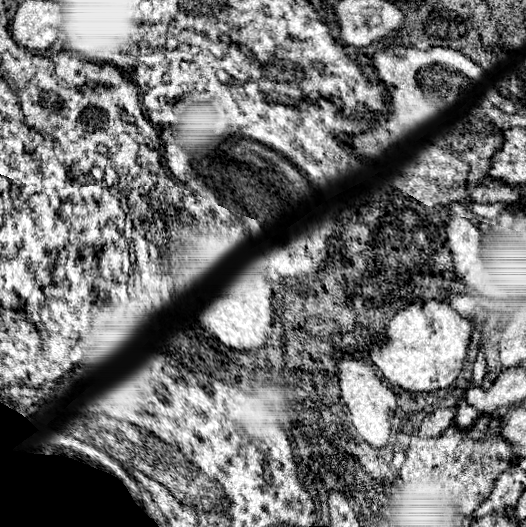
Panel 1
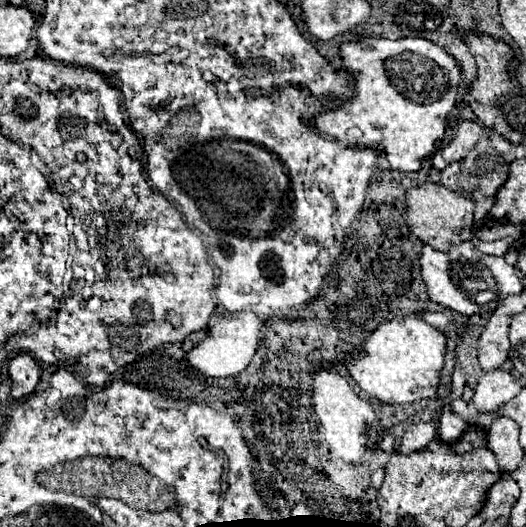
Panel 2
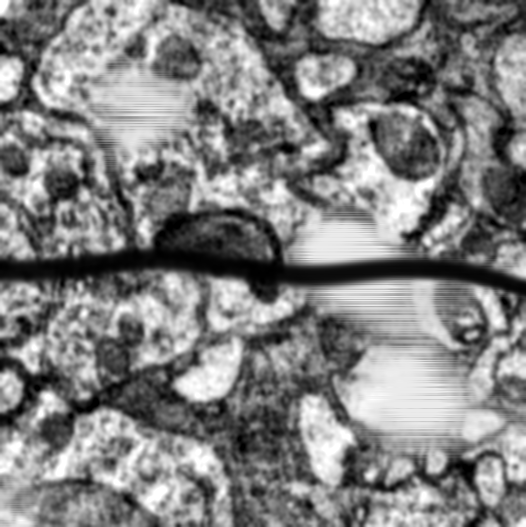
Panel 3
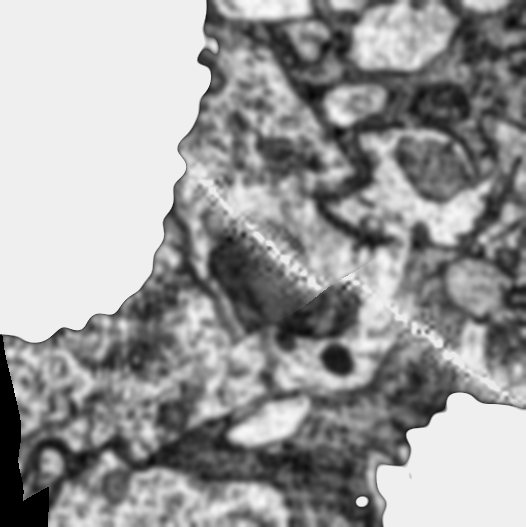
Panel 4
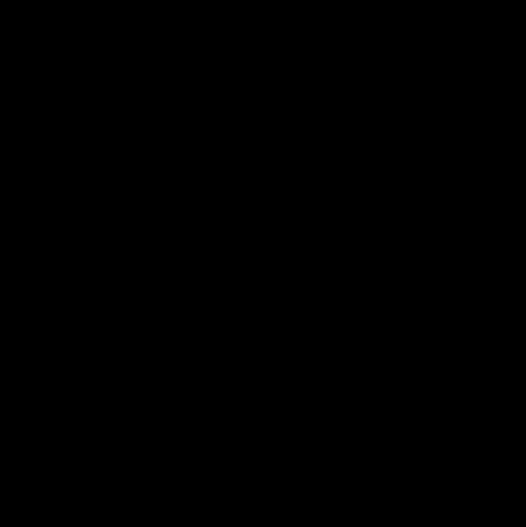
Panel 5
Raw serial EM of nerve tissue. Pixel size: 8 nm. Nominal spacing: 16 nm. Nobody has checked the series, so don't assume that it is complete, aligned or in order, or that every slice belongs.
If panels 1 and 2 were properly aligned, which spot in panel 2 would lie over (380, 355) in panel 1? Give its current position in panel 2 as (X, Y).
(359, 368)

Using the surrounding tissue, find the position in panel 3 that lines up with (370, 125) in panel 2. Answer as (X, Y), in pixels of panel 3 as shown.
(359, 191)

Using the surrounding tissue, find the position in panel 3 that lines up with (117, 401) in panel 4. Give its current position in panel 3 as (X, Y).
(73, 319)

